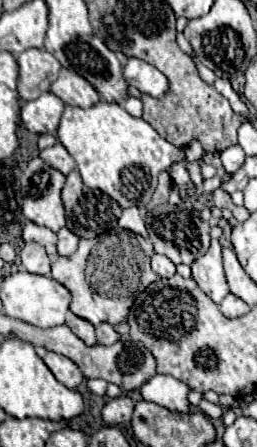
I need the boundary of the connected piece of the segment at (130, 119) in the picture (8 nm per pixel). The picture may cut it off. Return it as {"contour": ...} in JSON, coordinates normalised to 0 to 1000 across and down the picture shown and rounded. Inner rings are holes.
{"contour":[[[409,224],[370,233],[370,237],[354,237],[354,242],[253,237],[222,309],[261,331],[261,340],[284,349],[331,416],[377,421],[377,425],[424,434],[440,447],[463,452],[471,465],[502,465],[502,461],[556,465],[556,461],[572,461],[588,438],[595,438],[595,430],[603,430],[603,421],[611,421],[619,385],[650,380],[673,362],[720,358],[720,340],[704,331],[681,331],[650,313],[634,313],[588,277],[572,277],[556,264],[510,260],[463,233],[409,228]]]}

